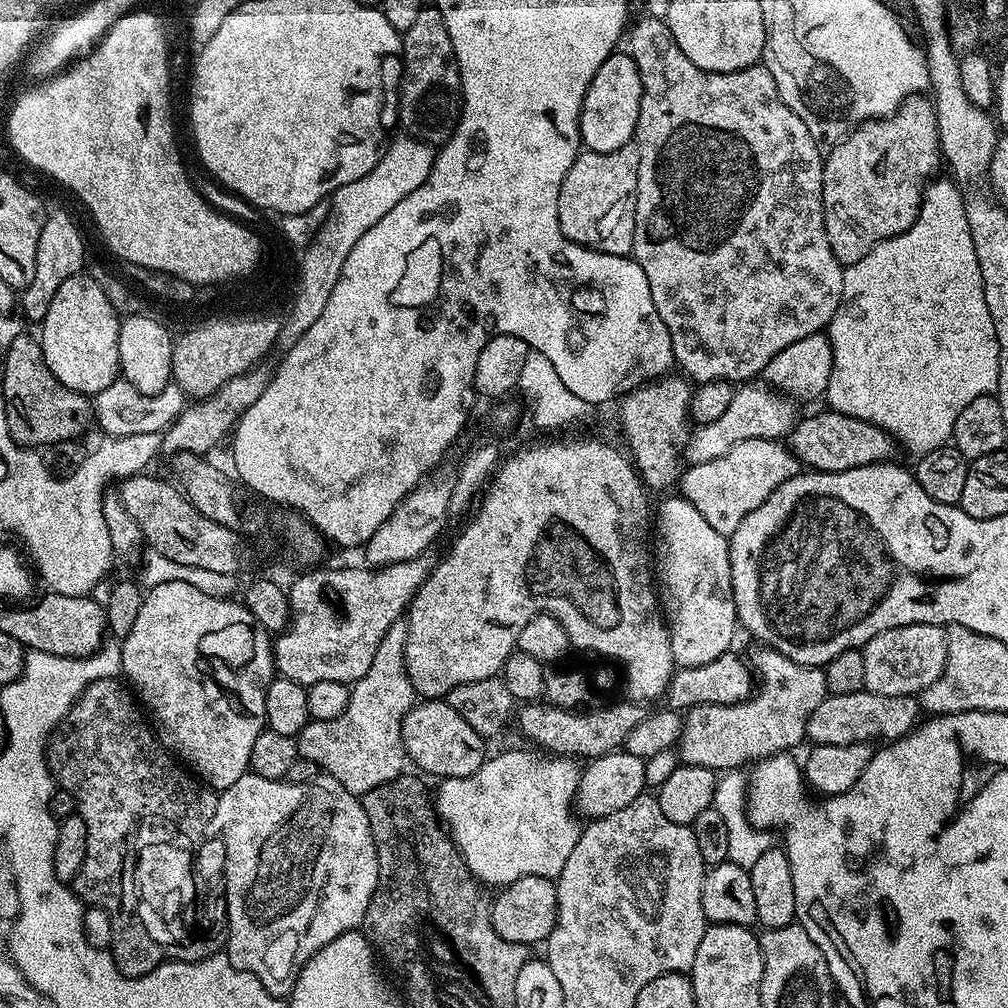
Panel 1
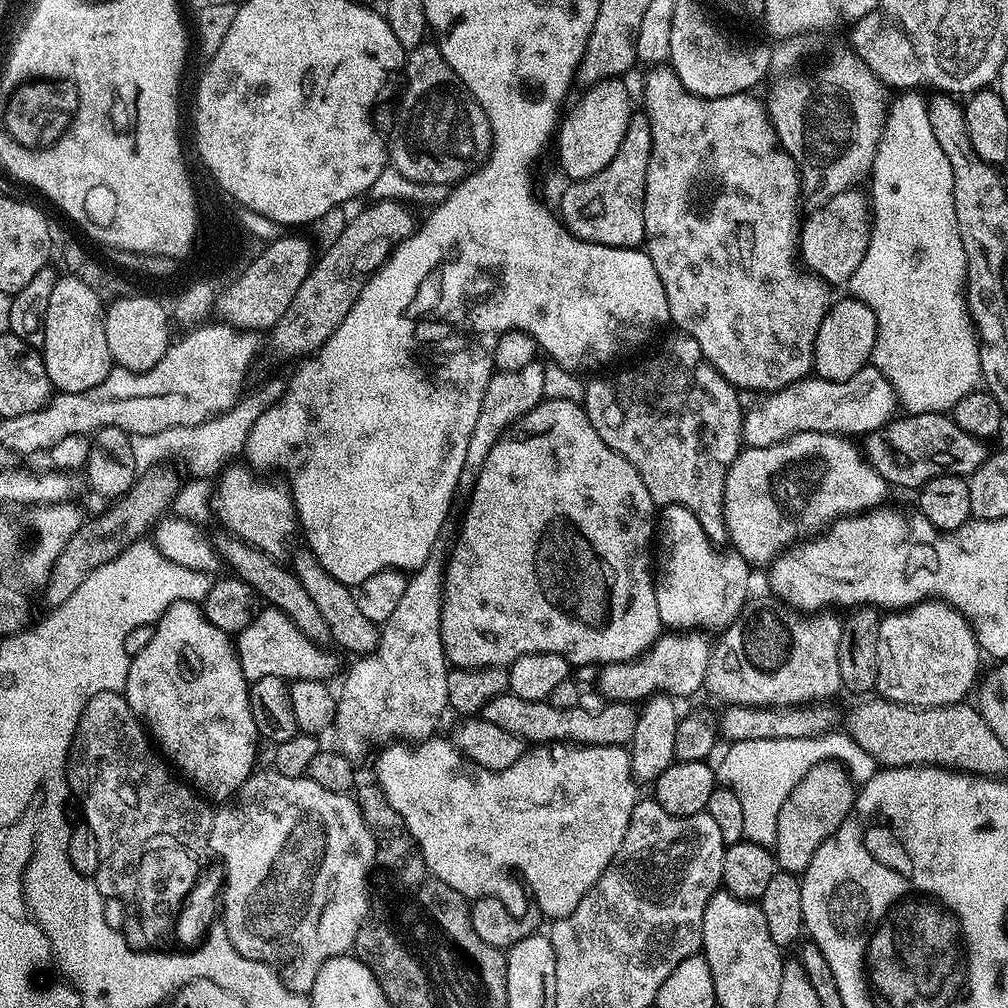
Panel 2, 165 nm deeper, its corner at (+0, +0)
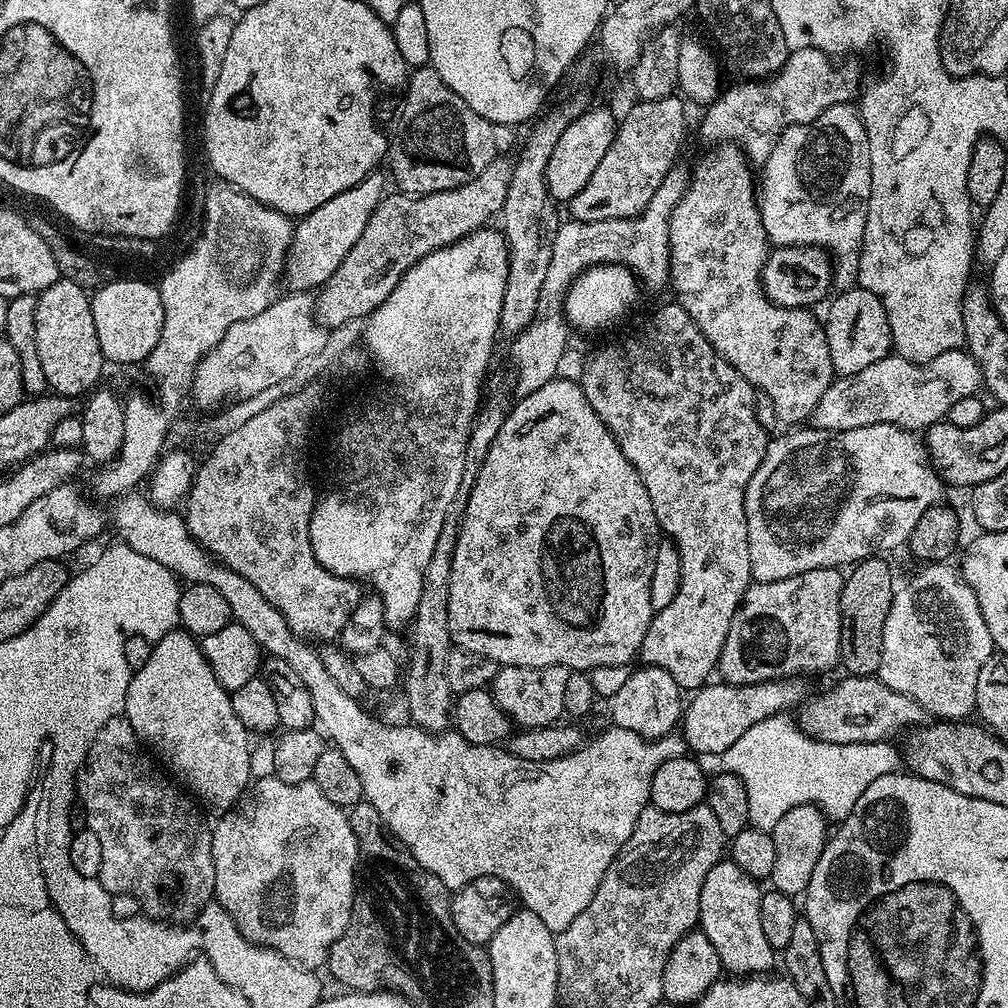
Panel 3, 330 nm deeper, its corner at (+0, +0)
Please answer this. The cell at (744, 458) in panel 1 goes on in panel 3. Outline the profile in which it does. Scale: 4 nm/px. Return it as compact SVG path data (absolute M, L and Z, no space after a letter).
M875 424L874 426L862 426L858 430L849 432L827 432L815 426L804 426L799 430L792 430L789 436L780 436L769 439L768 449L750 482L744 488L744 509L746 510L746 530L750 542L750 570L755 583L778 582L782 578L790 578L802 574L806 570L818 570L819 568L843 569L844 564L855 566L861 560L869 560L872 556L888 554L895 548L903 549L908 543L914 526L918 526L918 518L926 514L936 504L941 503L940 496L946 491L945 485L939 476L932 471L931 464L926 459L924 447L919 439L916 440L911 431L900 428L897 424Z

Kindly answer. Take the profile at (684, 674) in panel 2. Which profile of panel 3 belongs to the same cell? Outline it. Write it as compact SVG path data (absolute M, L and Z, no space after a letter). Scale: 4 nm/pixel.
M669 302L665 308L660 308L648 320L648 325L641 332L636 332L633 336L628 336L625 340L616 340L613 344L608 344L596 357L589 359L584 366L584 374L578 381L580 389L586 394L586 402L594 408L594 414L602 418L602 422L610 430L610 434L618 442L622 454L638 470L642 478L642 486L646 486L646 494L650 494L650 502L654 506L656 520L661 526L663 535L670 538L671 543L676 545L680 555L680 585L670 602L660 612L653 615L650 626L646 630L646 638L642 638L642 646L638 653L638 660L641 665L649 668L661 668L678 682L681 690L699 690L709 683L711 672L717 671L722 654L722 646L726 642L726 634L730 634L730 622L734 622L734 614L740 608L742 598L746 594L749 584L753 583L752 571L750 570L750 542L748 541L748 531L746 530L746 510L744 509L744 488L750 482L754 470L762 462L762 458L768 449L770 433L760 425L760 420L756 417L756 412L752 407L758 401L757 393L750 382L726 362L710 346L710 342L705 338L694 318L680 304Z

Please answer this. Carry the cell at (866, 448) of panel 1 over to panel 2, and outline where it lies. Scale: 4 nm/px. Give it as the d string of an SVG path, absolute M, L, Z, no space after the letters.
M917 412L893 418L883 428L867 433L862 440L862 455L889 486L919 490L930 478L969 477L986 459L985 441L974 438L943 412Z

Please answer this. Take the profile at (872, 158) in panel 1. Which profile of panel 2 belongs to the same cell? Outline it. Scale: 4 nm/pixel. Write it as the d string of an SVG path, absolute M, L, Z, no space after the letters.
M847 190L827 197L821 208L814 209L809 216L807 213L800 230L798 250L803 263L832 286L843 285L854 270L858 270L858 262L862 262L868 249L870 200L865 193L863 196L854 191Z

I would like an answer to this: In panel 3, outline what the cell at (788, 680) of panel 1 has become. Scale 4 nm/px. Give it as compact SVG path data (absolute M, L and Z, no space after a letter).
M819 568L806 570L797 576L782 578L778 582L751 583L742 598L740 608L734 614L734 622L730 622L730 634L726 634L726 642L722 646L718 672L729 684L765 684L771 680L790 680L803 677L803 672L828 672L840 664L840 595L844 585L845 573L838 568Z

